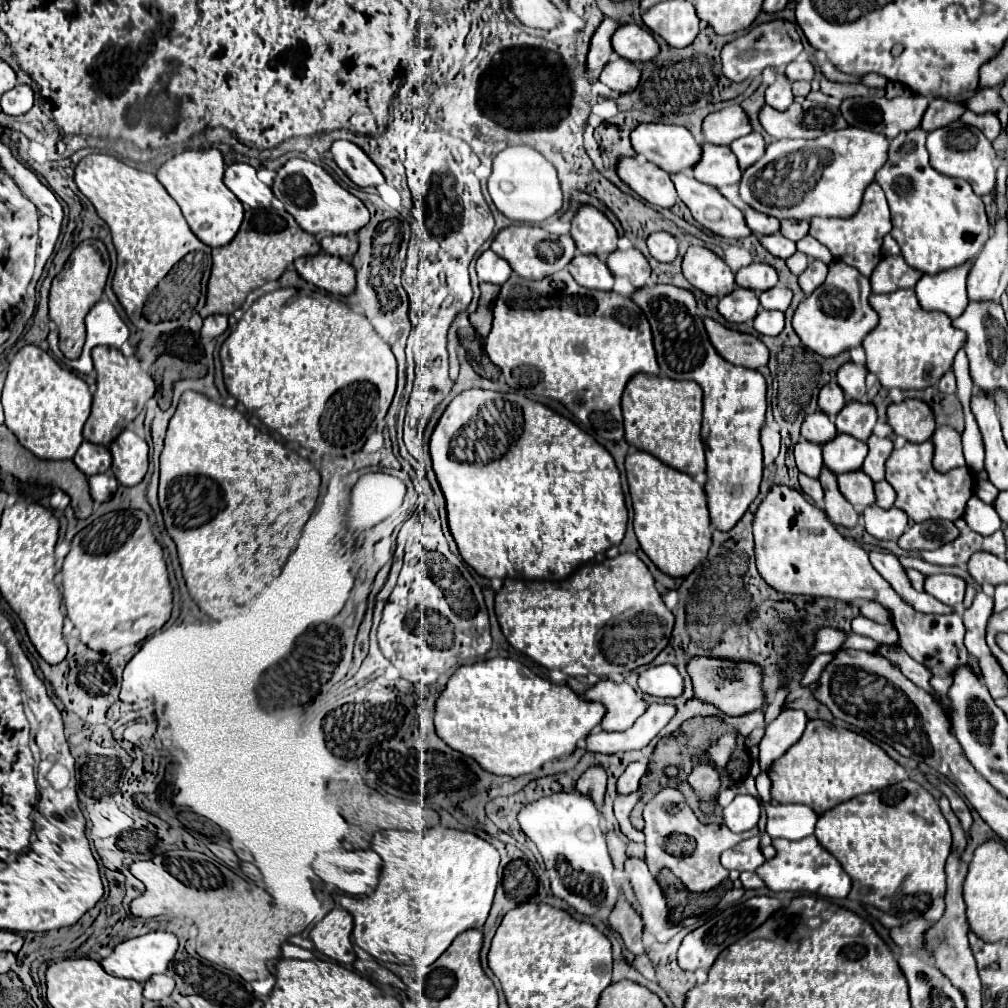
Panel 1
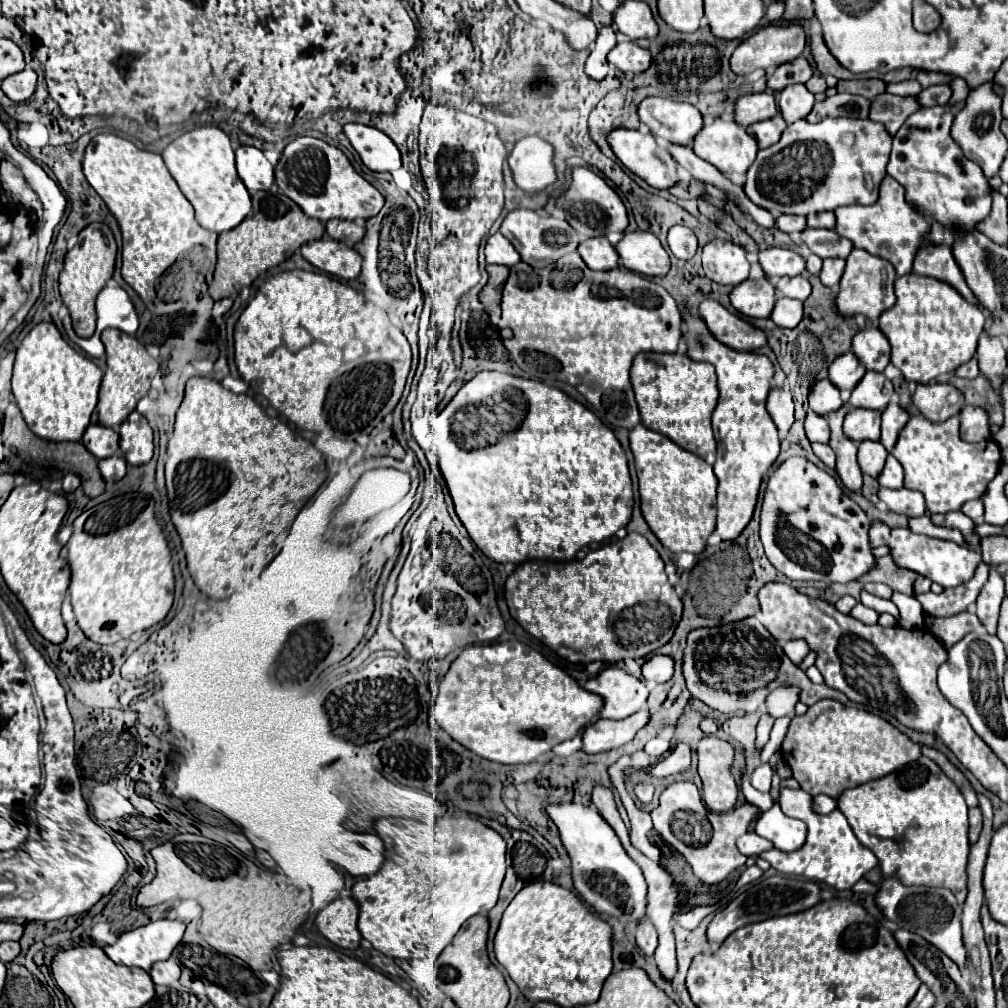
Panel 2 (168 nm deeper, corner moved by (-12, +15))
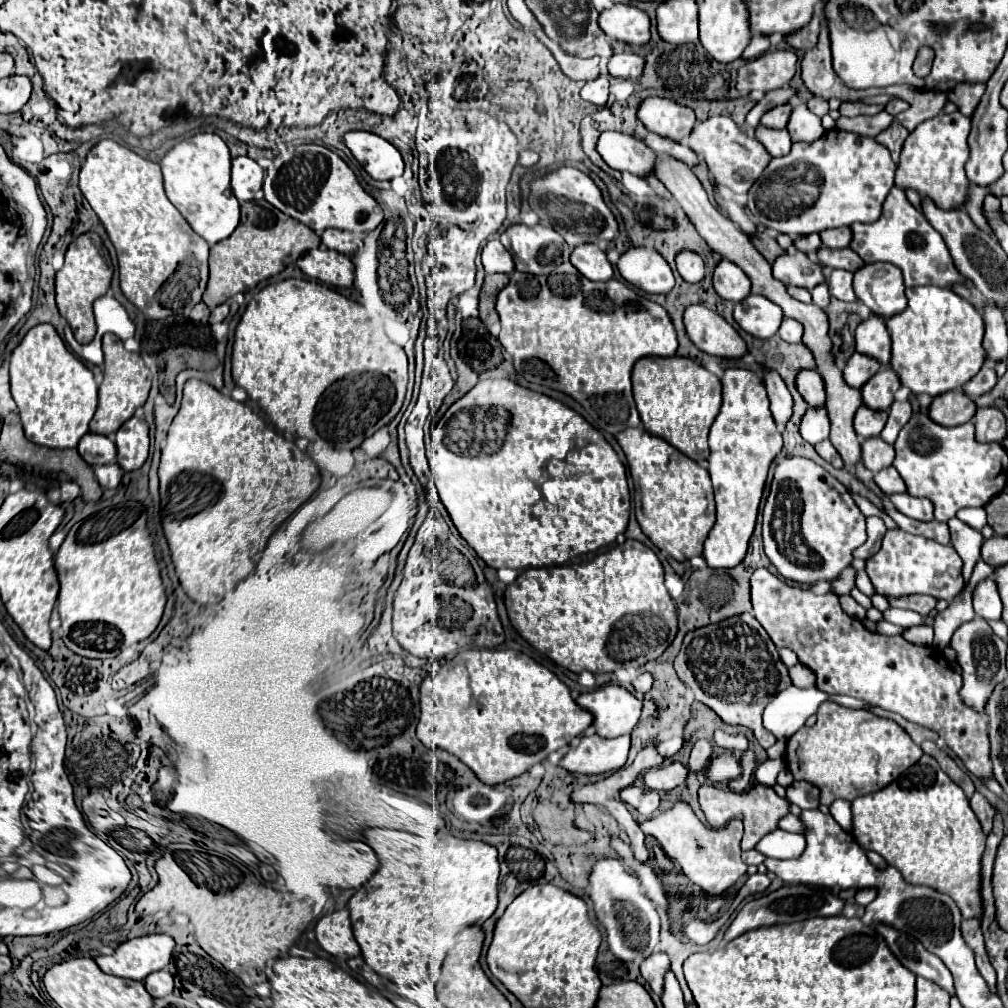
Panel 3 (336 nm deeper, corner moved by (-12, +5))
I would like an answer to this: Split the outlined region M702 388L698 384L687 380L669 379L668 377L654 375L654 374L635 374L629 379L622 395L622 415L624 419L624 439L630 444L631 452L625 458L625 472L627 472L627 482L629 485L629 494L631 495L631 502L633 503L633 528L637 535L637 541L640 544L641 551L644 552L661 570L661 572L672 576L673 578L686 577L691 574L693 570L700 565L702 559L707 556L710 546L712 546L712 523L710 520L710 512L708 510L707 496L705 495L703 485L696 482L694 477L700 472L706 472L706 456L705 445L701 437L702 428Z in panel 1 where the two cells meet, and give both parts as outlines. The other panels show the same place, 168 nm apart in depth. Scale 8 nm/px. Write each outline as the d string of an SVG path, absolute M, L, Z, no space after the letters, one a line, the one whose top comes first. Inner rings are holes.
M635 374L622 395L624 439L632 449L639 449L684 474L695 477L706 472L705 445L701 437L702 388L687 380L669 379L654 374Z
M633 449L625 458L625 472L633 503L633 528L641 551L673 578L686 577L700 565L712 546L712 523L703 485L671 468L659 458Z

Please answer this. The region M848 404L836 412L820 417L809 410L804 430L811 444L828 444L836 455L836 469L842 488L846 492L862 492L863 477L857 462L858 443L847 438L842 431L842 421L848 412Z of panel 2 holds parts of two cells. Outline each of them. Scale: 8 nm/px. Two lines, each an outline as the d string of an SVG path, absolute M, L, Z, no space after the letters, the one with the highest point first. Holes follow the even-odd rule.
M848 404L826 416L830 428L830 448L836 455L836 469L842 488L846 492L862 492L863 477L857 462L858 443L847 438L842 431L842 421L848 412Z
M809 410L804 422L804 430L811 444L830 443L830 428L826 417L820 417L817 413Z

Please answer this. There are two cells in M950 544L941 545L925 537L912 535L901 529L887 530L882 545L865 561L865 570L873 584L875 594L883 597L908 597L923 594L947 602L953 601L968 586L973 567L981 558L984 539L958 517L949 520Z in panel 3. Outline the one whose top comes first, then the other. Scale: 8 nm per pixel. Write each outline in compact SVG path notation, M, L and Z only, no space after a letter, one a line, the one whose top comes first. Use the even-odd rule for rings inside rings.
M958 517L949 520L948 526L950 529L950 545L953 546L953 550L957 551L957 554L961 557L961 575L964 580L964 586L968 586L973 567L981 558L981 548L984 539L980 531L960 521Z
M895 529L886 531L879 551L866 559L864 571L873 584L875 594L883 597L923 594L951 602L964 590L961 570L961 557L952 545L941 545L925 537Z

